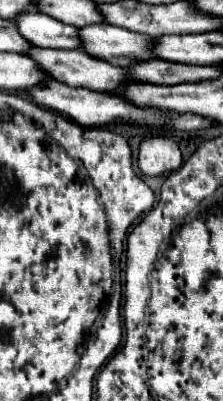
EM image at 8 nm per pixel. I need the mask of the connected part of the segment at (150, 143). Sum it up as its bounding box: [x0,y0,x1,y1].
[138,137,182,175]

